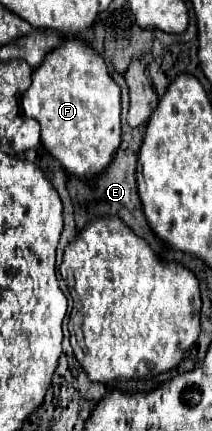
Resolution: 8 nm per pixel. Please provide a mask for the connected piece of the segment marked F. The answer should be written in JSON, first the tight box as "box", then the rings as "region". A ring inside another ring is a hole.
{"box":[21,39,121,177],"region":[[[67,39],[63,41],[43,63],[33,71],[33,83],[25,91],[21,99],[25,115],[33,117],[41,125],[41,143],[43,147],[69,171],[77,177],[91,177],[103,171],[111,159],[115,149],[121,141],[121,127],[119,127],[119,85],[111,79],[105,61],[81,39]]]}

